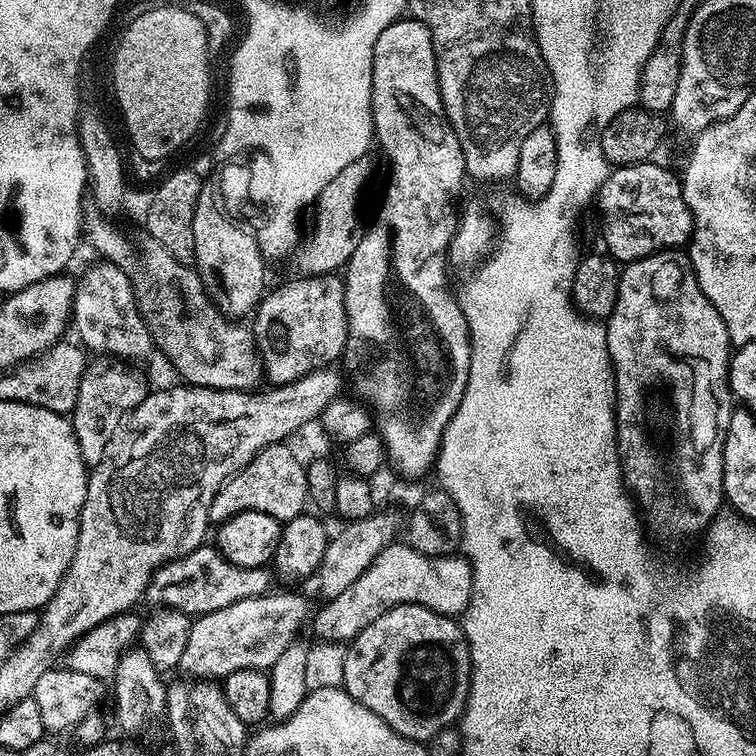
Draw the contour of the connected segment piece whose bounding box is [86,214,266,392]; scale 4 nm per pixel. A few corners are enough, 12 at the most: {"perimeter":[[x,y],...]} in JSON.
{"perimeter":[[103,215],[86,240],[132,277],[155,347],[185,385],[243,392],[256,338],[156,240]]}

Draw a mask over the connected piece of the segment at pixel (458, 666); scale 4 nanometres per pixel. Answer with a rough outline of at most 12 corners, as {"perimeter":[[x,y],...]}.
{"perimeter":[[392,608],[346,648],[343,689],[407,740],[464,714],[463,627]]}

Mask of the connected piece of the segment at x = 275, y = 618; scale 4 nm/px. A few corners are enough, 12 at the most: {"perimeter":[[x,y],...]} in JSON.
{"perimeter":[[296,592],[192,621],[179,671],[216,682],[268,670],[301,635]]}

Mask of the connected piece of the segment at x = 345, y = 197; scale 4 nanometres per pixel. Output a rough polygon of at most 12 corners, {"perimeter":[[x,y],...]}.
{"perimeter":[[371,159],[322,186],[291,257],[301,277],[343,269],[362,235]]}

